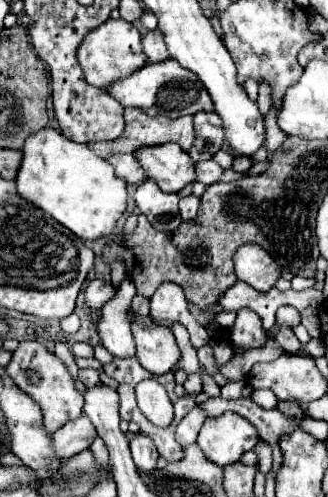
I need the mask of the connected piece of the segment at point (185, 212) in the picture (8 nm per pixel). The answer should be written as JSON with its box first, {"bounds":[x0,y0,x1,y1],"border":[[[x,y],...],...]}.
{"bounds":[180,195,200,221],"border":[[[188,195],[188,197],[180,199],[180,217],[184,221],[198,219],[198,207],[200,207],[200,199],[194,197],[194,195]]]}

